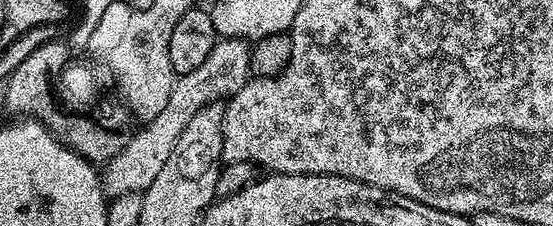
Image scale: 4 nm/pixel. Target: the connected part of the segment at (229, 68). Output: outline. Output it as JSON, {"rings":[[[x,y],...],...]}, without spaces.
{"rings":[[[224,37],[216,41],[213,52],[209,52],[209,57],[201,65],[193,68],[193,72],[176,77],[169,104],[165,104],[165,108],[161,108],[161,112],[157,112],[153,120],[140,125],[140,130],[124,141],[121,152],[117,152],[117,156],[113,156],[113,160],[102,167],[103,192],[108,199],[122,194],[142,194],[147,190],[149,184],[153,184],[155,177],[160,174],[165,160],[169,160],[169,152],[173,152],[177,136],[185,132],[185,124],[189,124],[189,120],[193,120],[193,116],[197,116],[201,108],[236,94],[248,82],[250,74],[251,46],[244,39]]]}

